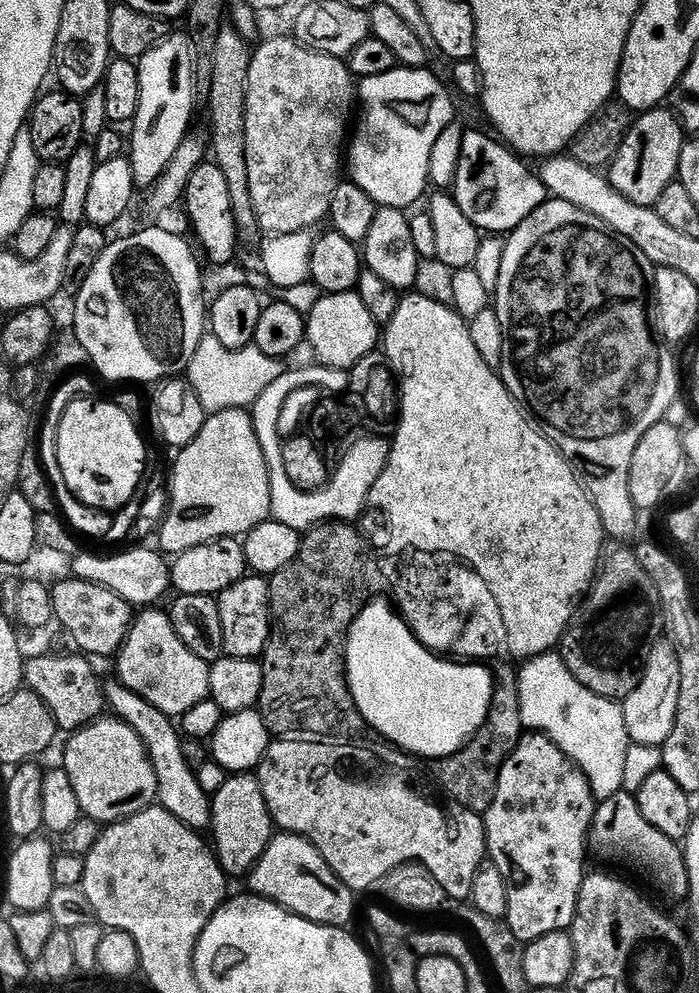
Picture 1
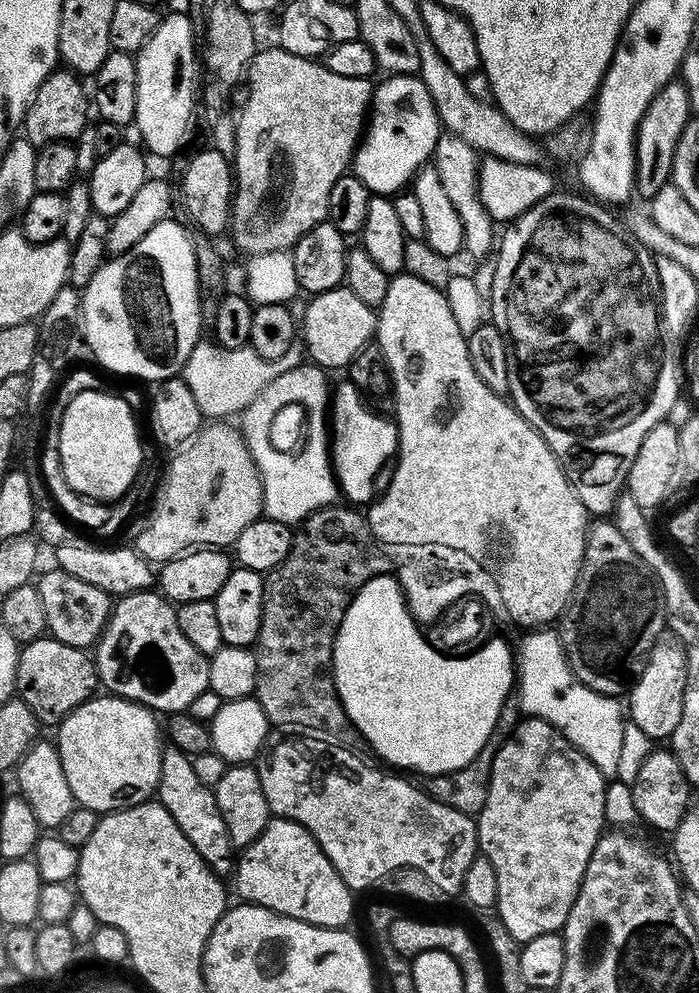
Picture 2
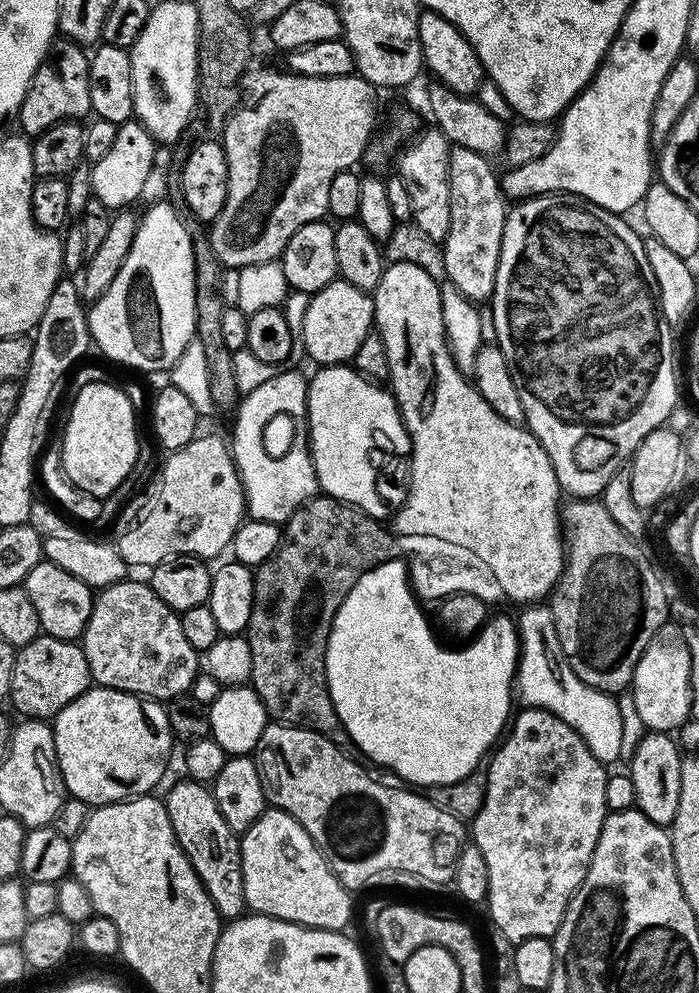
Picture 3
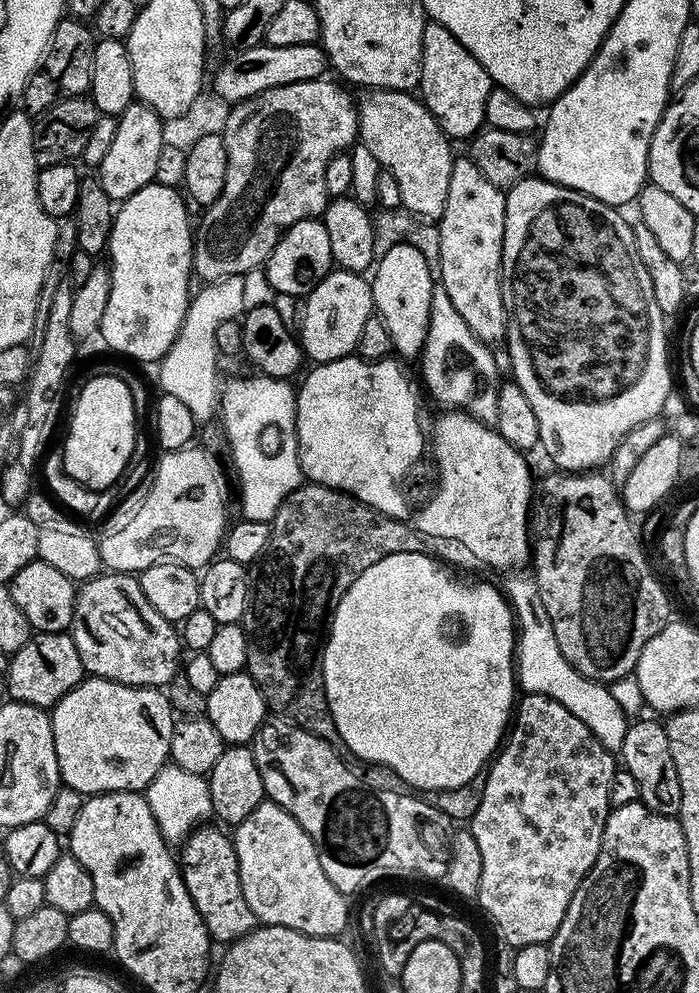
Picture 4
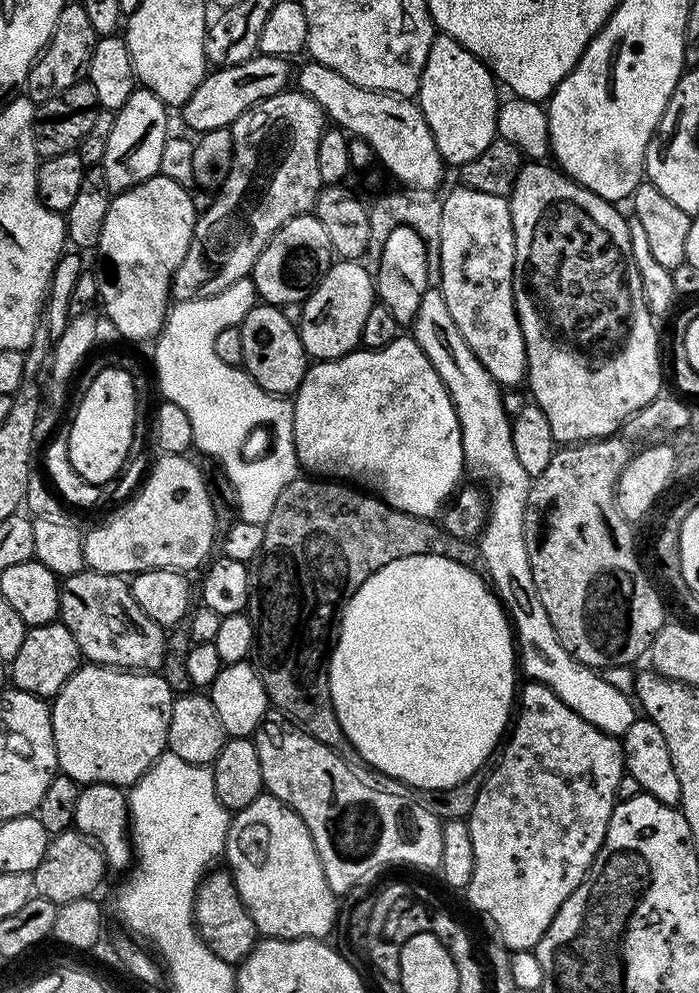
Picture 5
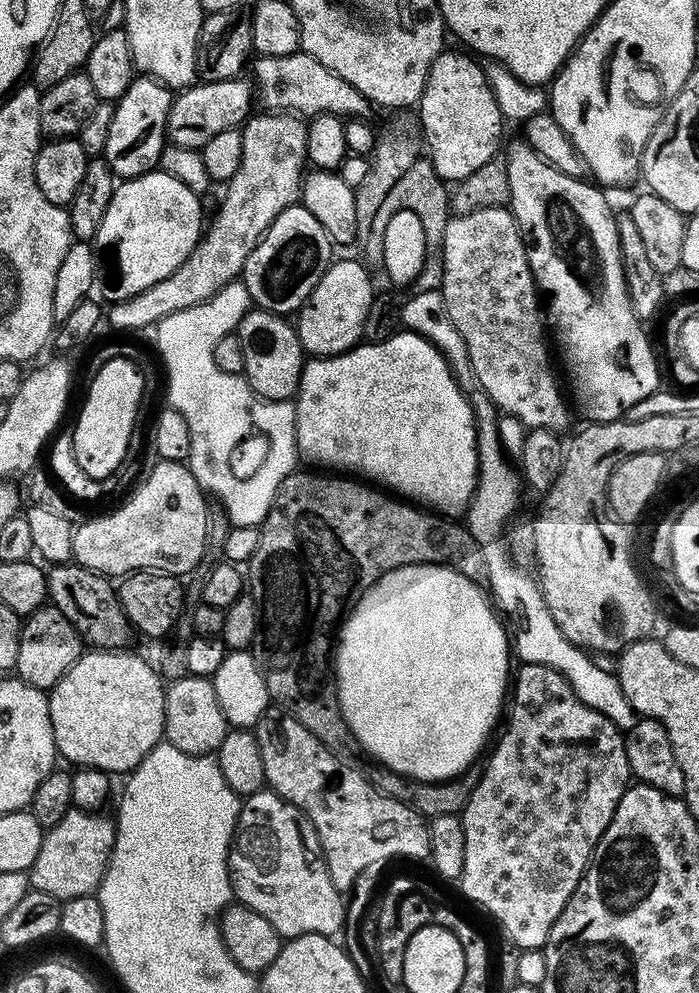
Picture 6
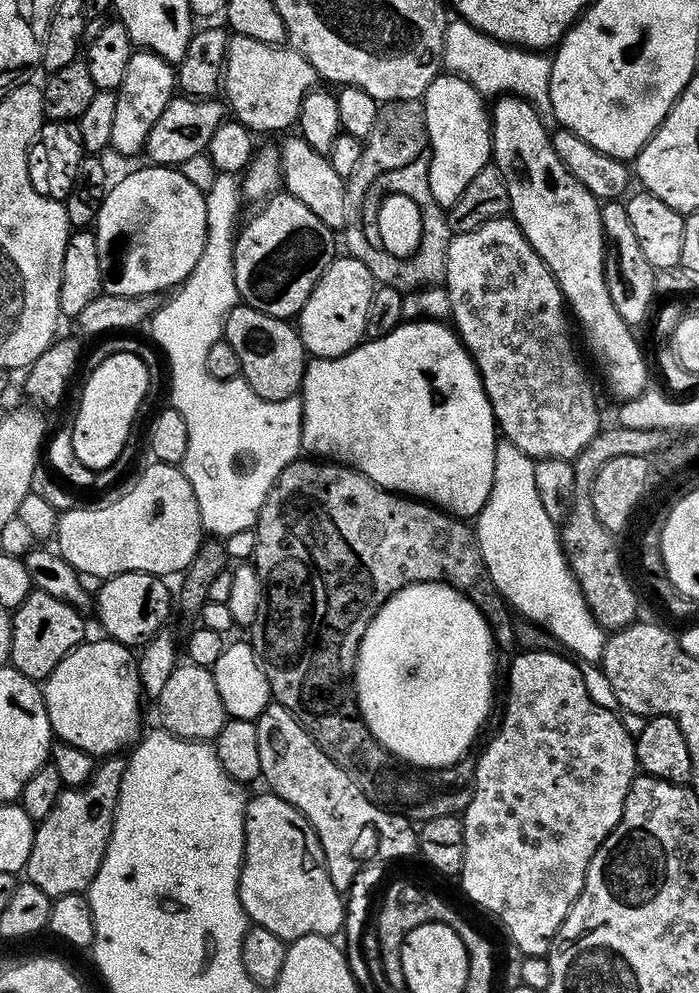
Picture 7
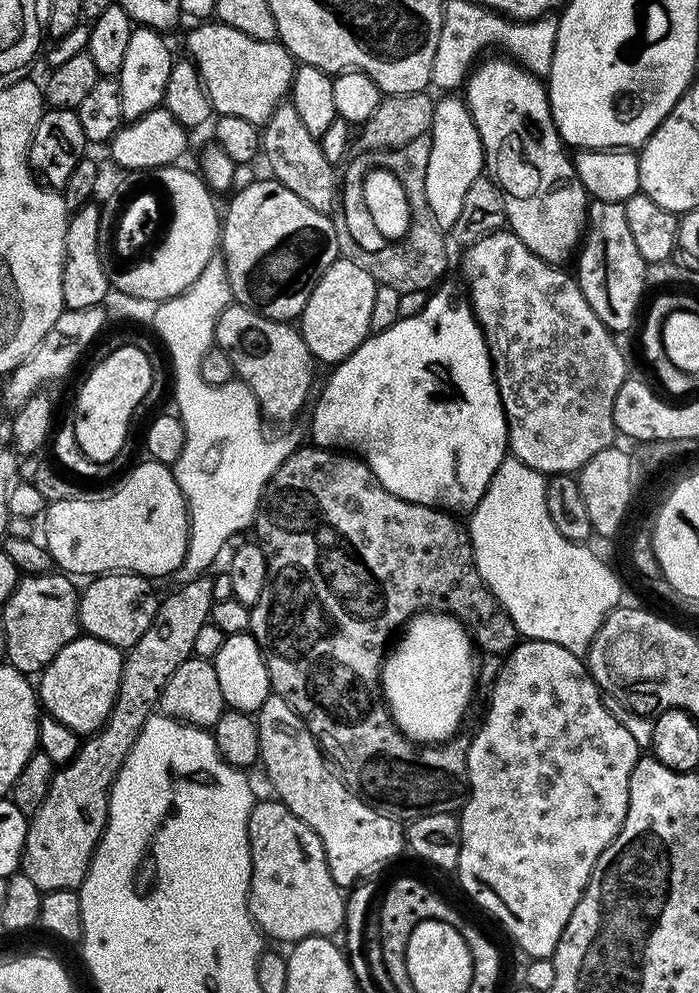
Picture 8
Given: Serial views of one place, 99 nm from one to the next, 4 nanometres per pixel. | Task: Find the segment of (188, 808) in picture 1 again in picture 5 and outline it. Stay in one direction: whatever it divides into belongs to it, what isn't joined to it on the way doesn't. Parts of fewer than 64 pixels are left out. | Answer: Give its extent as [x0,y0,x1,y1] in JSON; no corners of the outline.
[196,870,261,966]

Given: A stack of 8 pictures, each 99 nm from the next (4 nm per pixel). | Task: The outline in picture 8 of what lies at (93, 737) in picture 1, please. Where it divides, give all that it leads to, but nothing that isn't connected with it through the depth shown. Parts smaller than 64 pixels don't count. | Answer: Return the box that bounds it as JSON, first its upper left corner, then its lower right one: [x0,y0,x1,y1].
[38,634,125,734]

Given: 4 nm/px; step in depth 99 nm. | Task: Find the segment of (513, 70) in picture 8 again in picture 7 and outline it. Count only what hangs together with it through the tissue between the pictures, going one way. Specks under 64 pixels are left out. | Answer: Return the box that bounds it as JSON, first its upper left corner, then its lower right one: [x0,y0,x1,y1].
[490,96,649,401]

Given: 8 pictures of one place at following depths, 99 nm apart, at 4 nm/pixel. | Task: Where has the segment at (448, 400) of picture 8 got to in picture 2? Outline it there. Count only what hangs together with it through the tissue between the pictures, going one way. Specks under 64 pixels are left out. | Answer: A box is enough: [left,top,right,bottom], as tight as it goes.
[330,382,398,506]

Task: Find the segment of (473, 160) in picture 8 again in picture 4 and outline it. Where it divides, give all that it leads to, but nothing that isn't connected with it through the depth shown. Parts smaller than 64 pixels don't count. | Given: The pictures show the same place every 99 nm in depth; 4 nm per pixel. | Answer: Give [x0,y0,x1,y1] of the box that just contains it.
[418,22,493,141]

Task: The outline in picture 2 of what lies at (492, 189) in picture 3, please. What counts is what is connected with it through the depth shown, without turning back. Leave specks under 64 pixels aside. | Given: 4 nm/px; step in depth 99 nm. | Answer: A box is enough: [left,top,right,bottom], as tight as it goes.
[430,130,494,256]

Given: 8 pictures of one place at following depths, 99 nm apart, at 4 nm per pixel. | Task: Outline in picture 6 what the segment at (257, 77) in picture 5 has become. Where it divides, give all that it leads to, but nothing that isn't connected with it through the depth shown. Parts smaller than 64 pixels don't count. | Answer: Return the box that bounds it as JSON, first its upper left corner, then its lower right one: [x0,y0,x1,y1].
[167,79,254,150]

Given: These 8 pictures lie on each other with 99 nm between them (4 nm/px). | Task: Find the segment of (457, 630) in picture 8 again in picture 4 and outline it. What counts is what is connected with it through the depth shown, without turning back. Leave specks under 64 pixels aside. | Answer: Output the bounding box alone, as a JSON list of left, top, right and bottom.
[324,551,514,790]

